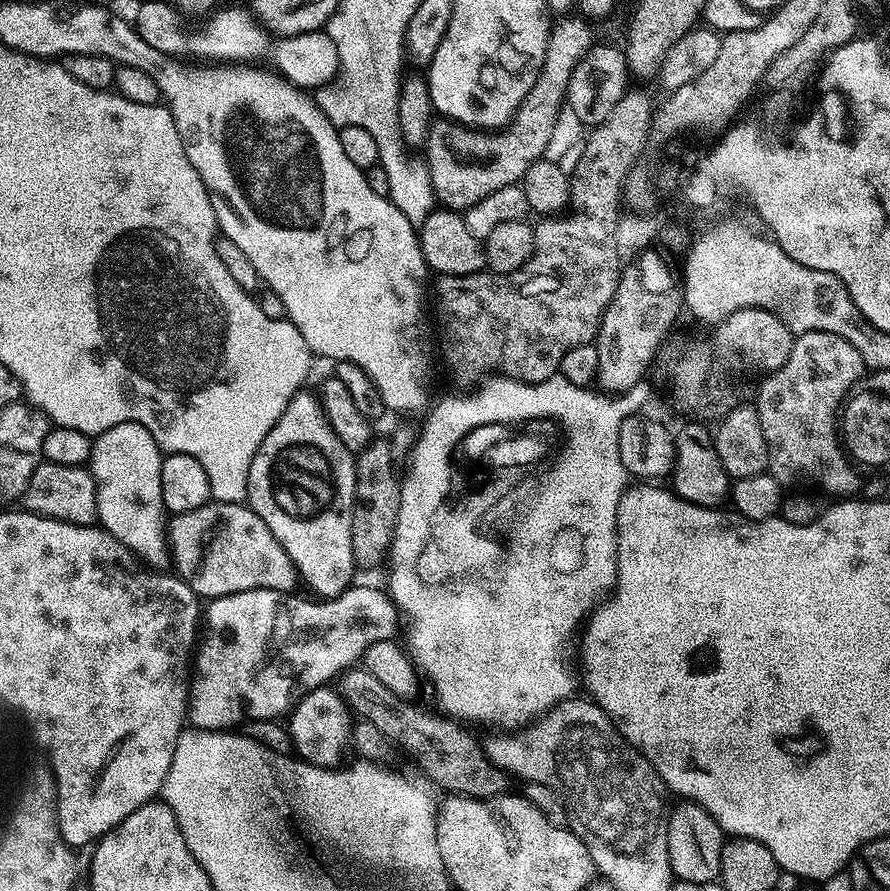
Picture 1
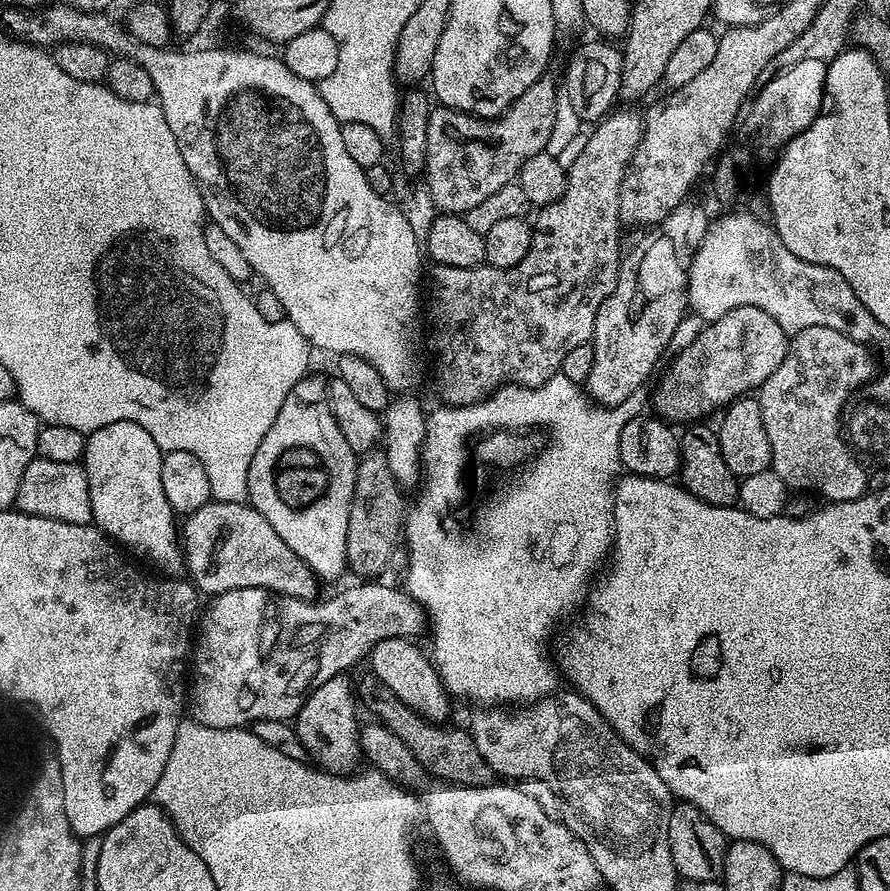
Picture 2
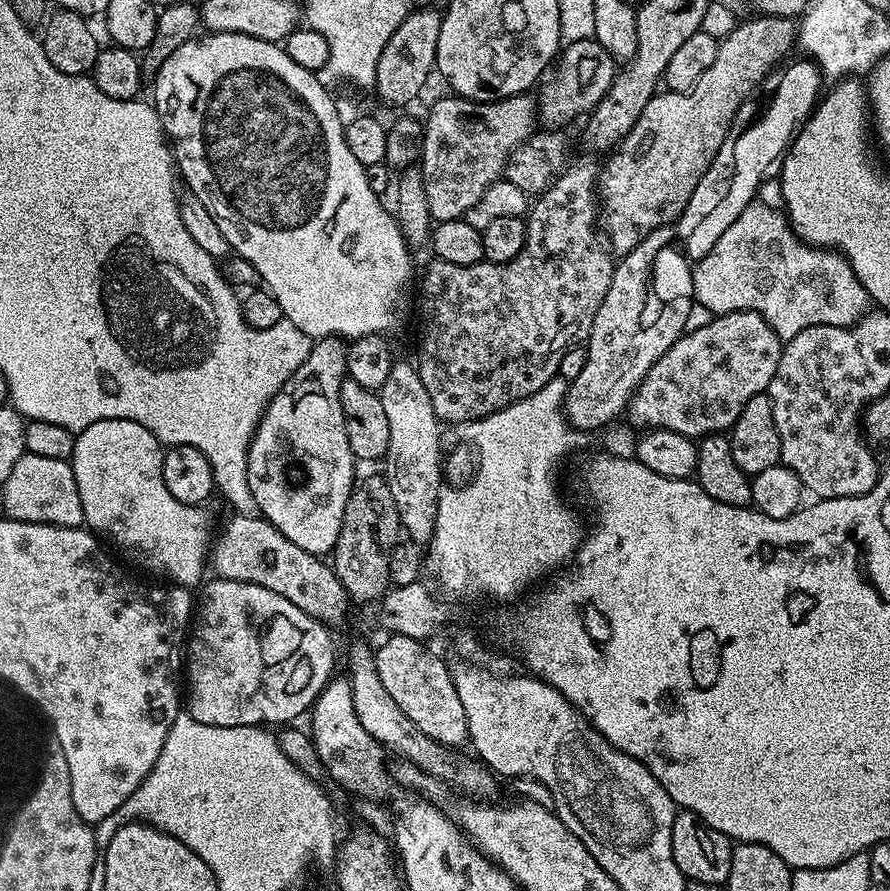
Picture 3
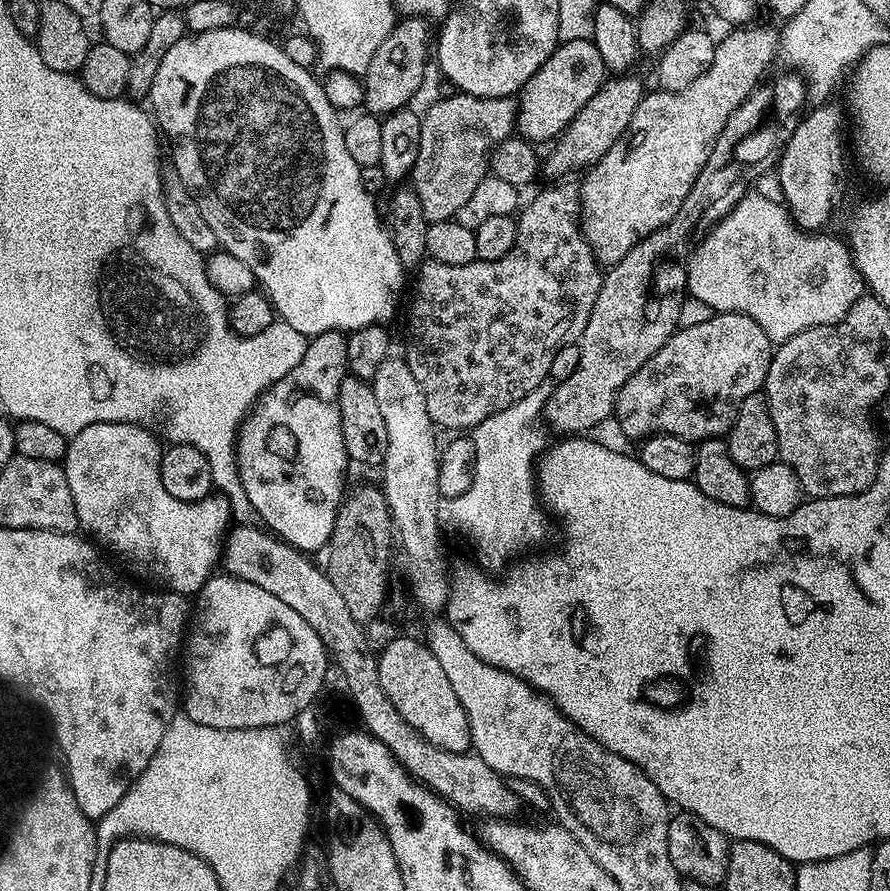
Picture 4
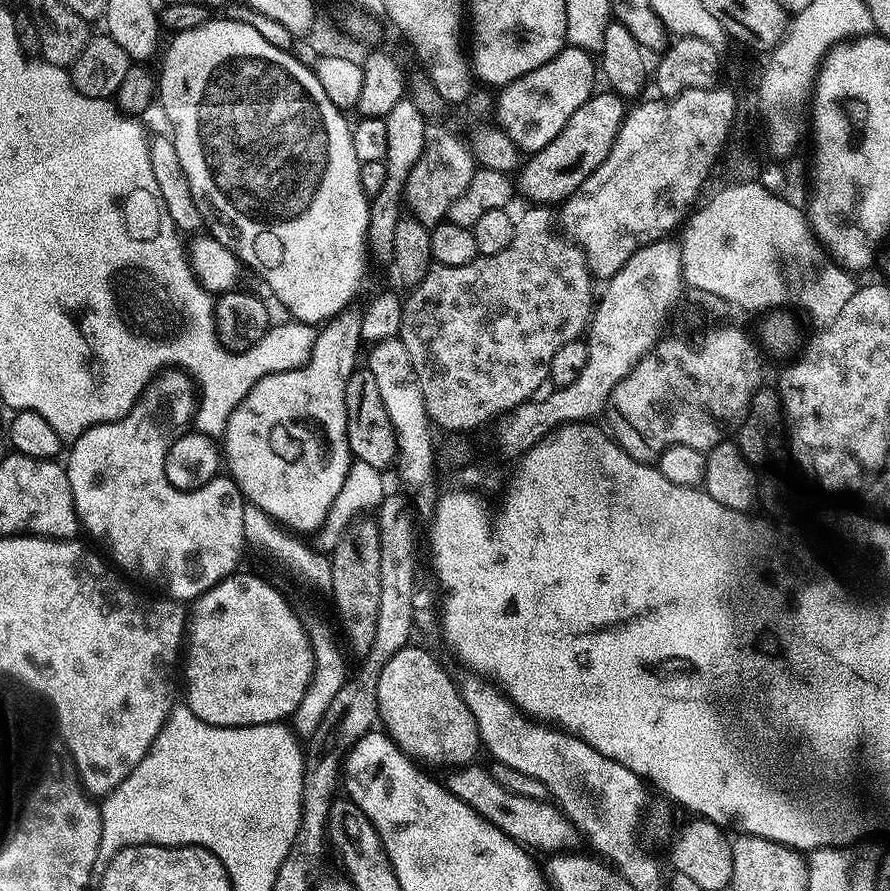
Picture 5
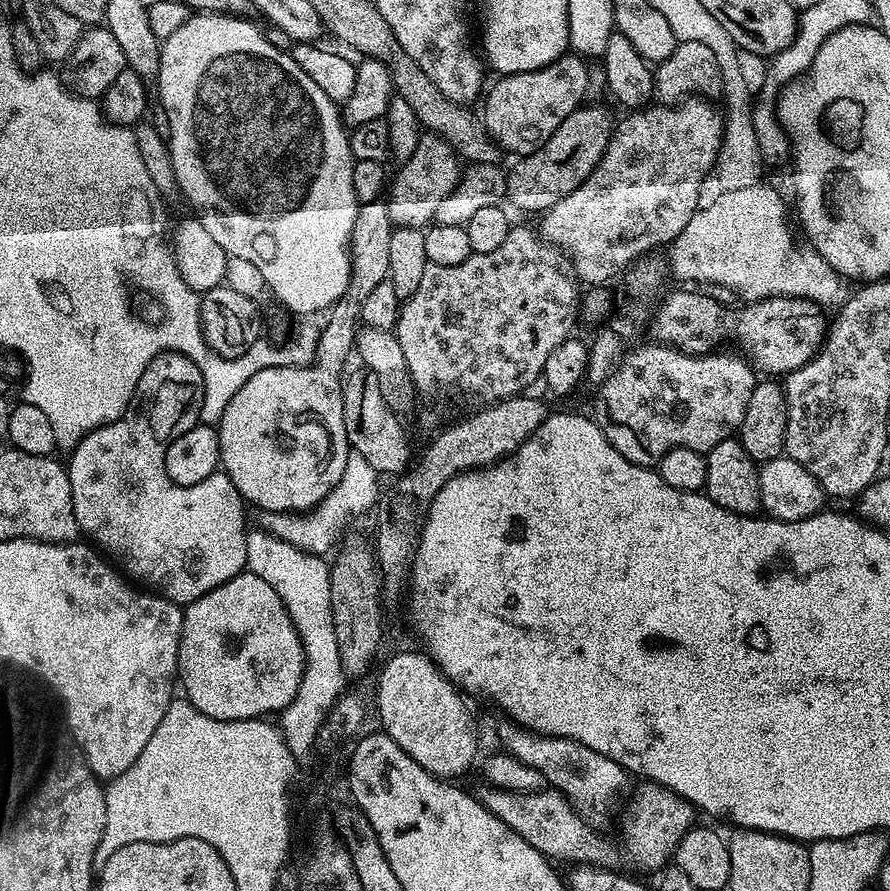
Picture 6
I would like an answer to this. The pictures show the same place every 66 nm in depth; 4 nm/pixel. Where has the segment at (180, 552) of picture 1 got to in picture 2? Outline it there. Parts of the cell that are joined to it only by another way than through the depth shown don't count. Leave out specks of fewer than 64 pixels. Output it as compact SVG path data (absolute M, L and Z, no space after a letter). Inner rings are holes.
M212 500L196 512L187 513L185 520L188 521L182 524L182 555L187 575L201 593L209 592L208 596L213 598L224 591L260 588L294 599L317 599L318 578L278 538L278 530L251 503Z

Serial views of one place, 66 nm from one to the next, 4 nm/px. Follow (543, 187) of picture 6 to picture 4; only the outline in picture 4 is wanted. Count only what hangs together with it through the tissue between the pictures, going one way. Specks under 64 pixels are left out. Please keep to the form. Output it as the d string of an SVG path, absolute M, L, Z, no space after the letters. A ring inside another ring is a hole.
M624 74L619 78L605 79L594 98L590 98L590 102L586 102L586 106L582 106L582 110L574 114L568 127L551 145L552 153L545 160L543 157L542 172L552 179L549 181L559 181L556 180L559 176L568 176L571 172L583 173L597 164L606 154L606 150L610 150L610 146L614 146L614 142L618 142L618 138L624 136L626 126L630 126L630 118L634 118L634 110L638 110L646 94L646 88L643 88L634 77L632 74Z

